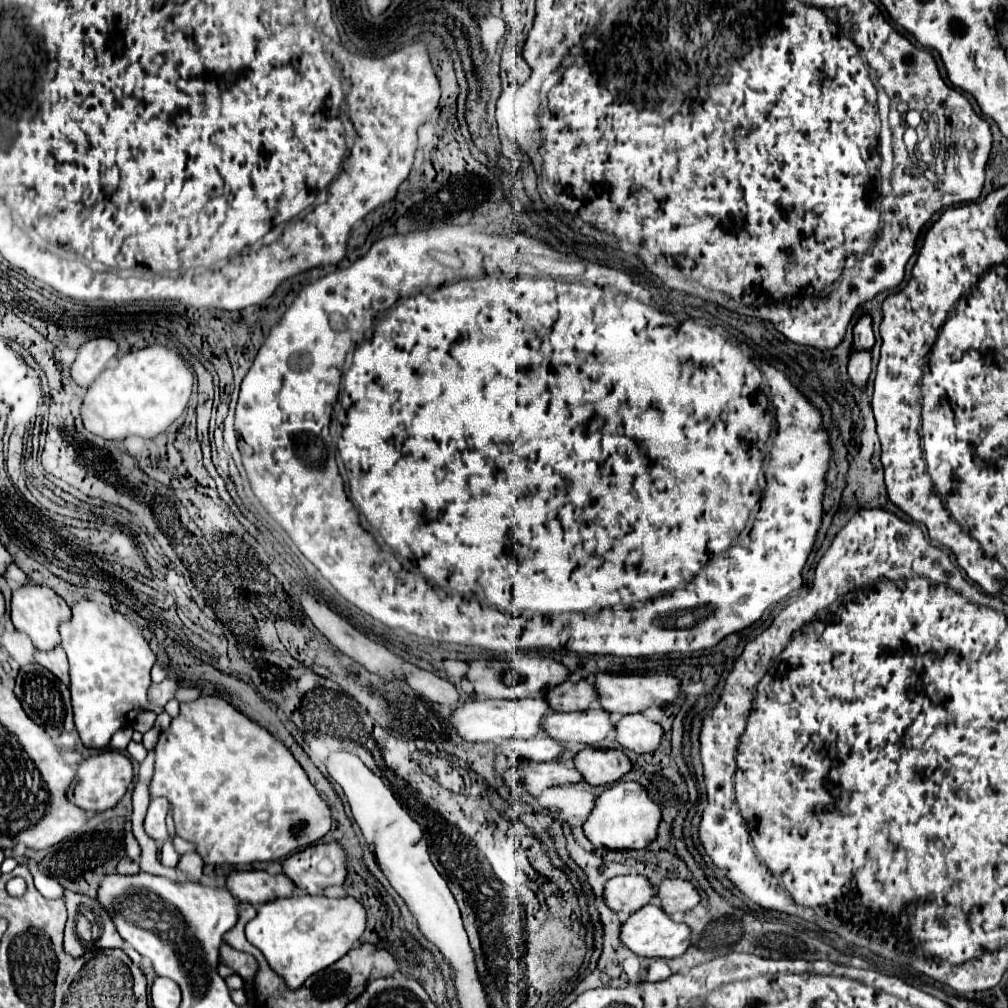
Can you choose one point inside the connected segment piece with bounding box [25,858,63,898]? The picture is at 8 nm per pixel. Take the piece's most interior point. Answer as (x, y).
(49, 887)

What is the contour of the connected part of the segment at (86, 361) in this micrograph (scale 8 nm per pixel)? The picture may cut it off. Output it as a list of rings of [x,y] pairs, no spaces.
[[[95,338],[85,342],[79,348],[77,360],[71,366],[73,380],[79,386],[89,388],[91,382],[103,372],[103,368],[107,368],[107,364],[115,358],[115,354],[117,354],[117,344],[109,338]]]

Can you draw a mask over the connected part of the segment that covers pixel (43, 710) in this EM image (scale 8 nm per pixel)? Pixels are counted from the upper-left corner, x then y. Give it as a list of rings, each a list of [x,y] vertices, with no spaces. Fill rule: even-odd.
[[[39,664],[23,666],[15,678],[15,696],[19,698],[27,716],[37,722],[37,726],[41,726],[49,736],[59,736],[63,732],[75,730],[69,686],[63,686],[63,682],[59,682],[59,678],[55,678],[55,674],[51,674],[47,668]]]

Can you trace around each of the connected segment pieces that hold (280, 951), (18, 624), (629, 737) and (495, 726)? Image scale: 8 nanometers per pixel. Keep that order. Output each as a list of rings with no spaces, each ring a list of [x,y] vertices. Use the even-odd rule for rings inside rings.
[[[299,896],[261,904],[257,916],[247,924],[247,940],[263,952],[269,966],[285,978],[291,990],[295,990],[311,974],[343,958],[359,942],[365,928],[367,910],[351,896]]]
[[[31,582],[13,590],[11,622],[17,630],[23,630],[39,650],[51,650],[61,642],[57,628],[63,620],[69,620],[69,618],[71,618],[69,606],[55,590],[51,590],[47,586],[37,586],[37,584],[31,584]]]
[[[627,714],[615,724],[615,728],[617,742],[637,754],[655,752],[665,734],[657,722],[647,720],[643,714]]]
[[[545,698],[525,700],[473,700],[453,710],[453,722],[457,732],[469,742],[501,742],[509,738],[531,738],[543,732],[543,718],[551,712]]]

